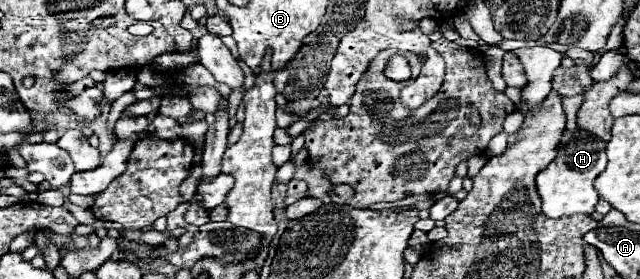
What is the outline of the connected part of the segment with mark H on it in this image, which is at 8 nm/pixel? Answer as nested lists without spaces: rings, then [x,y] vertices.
[[[581,129],[573,133],[565,131],[557,157],[537,175],[537,193],[543,201],[543,213],[549,217],[593,213],[599,201],[593,181],[605,169],[605,165],[607,165],[607,155],[605,155],[605,143],[601,139]]]

